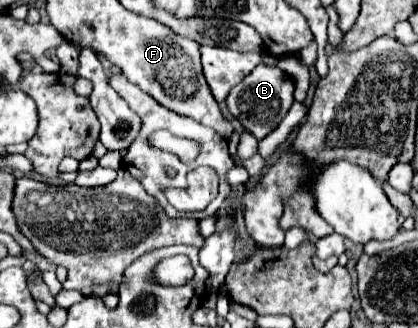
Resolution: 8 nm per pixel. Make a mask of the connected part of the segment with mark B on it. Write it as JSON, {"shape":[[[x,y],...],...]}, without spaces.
{"shape":[[[257,65],[239,85],[231,89],[225,103],[229,113],[235,117],[235,121],[243,125],[245,131],[255,135],[257,139],[263,139],[281,123],[281,119],[289,111],[293,103],[293,91],[295,91],[295,83],[285,71],[281,71],[279,67]]]}

